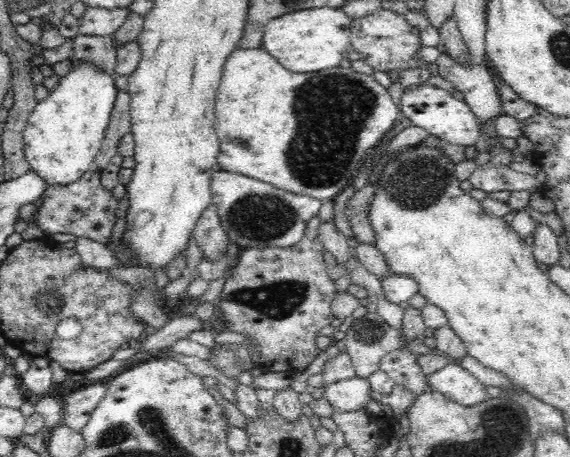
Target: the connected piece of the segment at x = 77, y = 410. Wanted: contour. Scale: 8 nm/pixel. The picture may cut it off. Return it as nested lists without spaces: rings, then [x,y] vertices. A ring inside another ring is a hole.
[[[108,380],[90,383],[65,397],[62,424],[76,432],[90,420],[92,411],[108,390]]]

